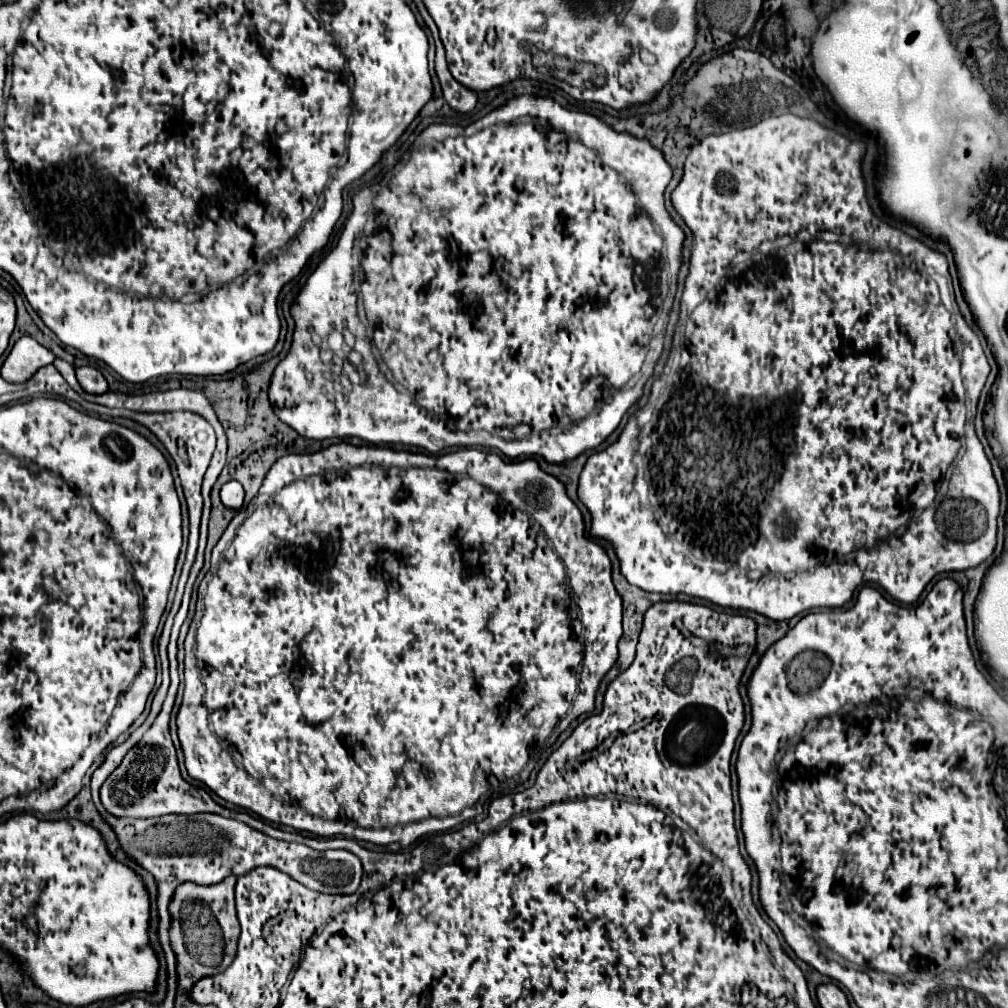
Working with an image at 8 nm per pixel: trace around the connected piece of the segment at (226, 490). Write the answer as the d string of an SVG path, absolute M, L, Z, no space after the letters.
M227 482L223 488L221 488L221 502L227 506L227 508L233 508L233 510L239 510L243 506L243 486L239 482Z

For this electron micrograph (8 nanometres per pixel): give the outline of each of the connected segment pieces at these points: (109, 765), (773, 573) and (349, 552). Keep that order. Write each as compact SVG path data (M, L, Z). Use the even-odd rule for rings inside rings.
M143 724L143 726L139 726L123 744L117 744L117 746L113 746L109 752L107 752L107 756L105 756L105 760L103 760L103 764L93 772L93 776L91 776L91 792L93 792L93 802L95 804L99 804L101 800L99 800L99 788L101 788L101 784L105 782L105 778L121 764L121 760L123 760L123 756L141 740L141 736L143 736L143 732L149 728L149 724Z
M783 114L783 116L773 116L769 120L763 120L751 128L709 136L703 142L699 142L687 156L685 174L679 186L673 190L671 202L677 214L693 232L693 248L691 248L689 274L681 298L681 312L670 355L663 368L663 374L659 376L659 380L655 380L651 388L651 396L647 402L647 406L653 410L653 416L643 428L638 427L635 419L629 419L617 442L589 456L579 478L579 498L589 508L593 518L591 534L603 536L607 540L615 540L621 572L629 584L645 592L687 594L687 596L717 604L721 608L753 610L757 614L763 614L765 618L781 622L781 620L791 620L795 614L809 608L841 608L845 602L851 600L851 594L861 584L879 584L891 598L905 604L913 604L919 600L921 592L925 590L925 586L931 582L935 574L973 568L985 562L995 552L999 488L991 472L991 464L987 460L985 448L975 434L975 422L973 422L975 416L967 416L967 424L965 424L965 402L961 396L967 395L968 406L977 406L981 389L985 385L991 368L978 336L977 342L961 340L963 326L973 334L976 333L967 325L960 313L945 256L925 246L921 240L911 238L903 230L883 222L869 208L869 202L865 196L865 180L861 172L865 150L867 148L863 142L849 140L847 136L835 130L829 130L811 118ZM829 226L835 228L833 234L829 232L831 230ZM801 230L807 230L811 238L793 240L789 246L777 248L777 252L767 254L765 258L761 256L761 260L755 258L761 242L781 234L797 238ZM739 252L749 252L751 260L741 260L733 264ZM733 266L737 270L735 270L735 276L731 278L733 280L731 284L729 280L725 280L725 276L729 274L729 270L733 270ZM720 280L721 304L717 304L717 286ZM692 310L693 316L689 316L689 320L693 320L693 332L689 332L686 319ZM635 452L643 456L643 464L647 468L645 474L657 500L657 506L645 512L641 510L639 494L633 490L635 468L631 464L631 458ZM951 464L953 464L953 476L949 480L949 492L945 494L945 500L937 500L937 504L933 504L933 496L937 496L941 476L945 476ZM899 528L905 528L905 530L897 536ZM681 536L683 536L683 544L689 544L687 554L683 554L683 550L673 548L673 542L679 544ZM857 552L867 552L867 558L855 558ZM755 572L761 574L757 580L751 578L751 574Z
M333 444L321 452L315 454L289 454L279 458L269 474L263 480L263 486L259 488L257 496L251 500L251 504L241 510L232 519L221 538L231 538L231 546L223 552L221 544L217 554L223 554L219 560L219 566L215 570L215 576L207 584L207 594L205 594L205 610L201 616L199 630L195 634L195 640L187 640L185 644L185 692L183 692L183 702L177 714L177 734L179 742L185 754L185 768L191 778L203 782L209 786L219 798L247 808L261 816L263 820L269 820L273 824L283 824L291 826L295 830L305 830L315 836L331 838L331 836L345 836L345 838L355 838L355 840L365 840L377 846L389 846L389 844L399 844L401 848L411 846L415 840L419 840L425 834L435 834L435 832L445 832L453 826L463 824L465 820L471 820L479 814L475 804L481 800L487 800L495 794L507 794L511 788L515 788L519 782L519 776L527 762L531 760L533 748L545 748L553 744L559 735L565 731L571 721L579 718L581 714L589 714L595 710L595 694L597 688L603 680L603 676L615 666L617 662L617 642L623 636L621 630L621 596L617 594L613 582L611 582L611 560L605 552L603 546L597 542L589 540L585 536L585 524L583 524L583 514L575 506L575 502L567 496L565 486L551 474L543 472L537 464L537 460L523 460L523 462L505 462L493 452L483 452L483 450L459 450L453 454L441 454L441 456L427 456L421 452L407 452L407 450L393 450L393 448L377 448L377 446L353 446L353 444ZM571 606L581 608L581 620L573 618Z

